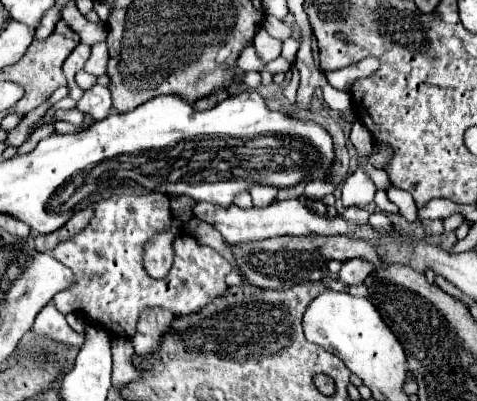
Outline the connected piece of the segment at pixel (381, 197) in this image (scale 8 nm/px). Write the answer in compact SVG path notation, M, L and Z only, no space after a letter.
M379 190L377 194L375 194L375 204L383 210L383 212L391 212L391 214L399 214L399 208L387 198L387 194L383 192L383 190Z

